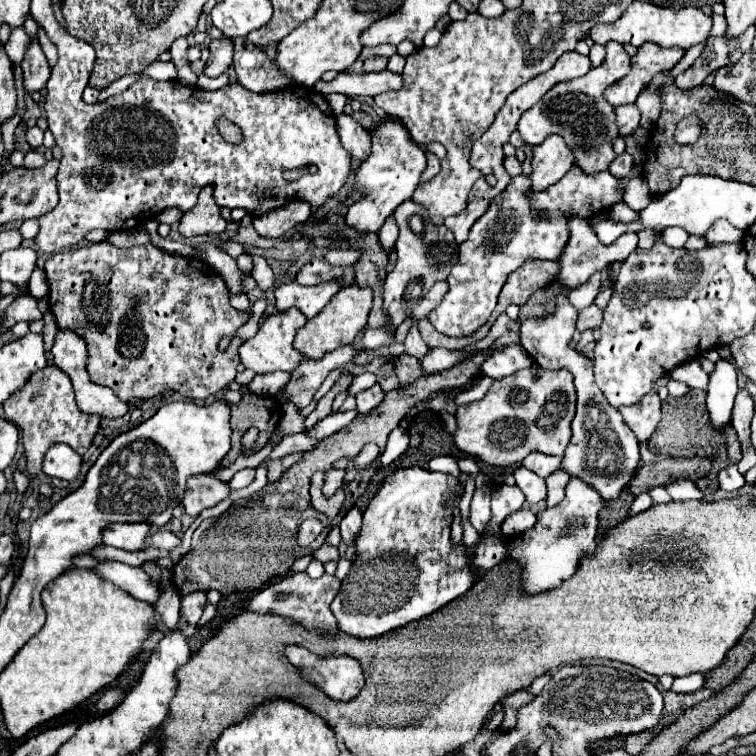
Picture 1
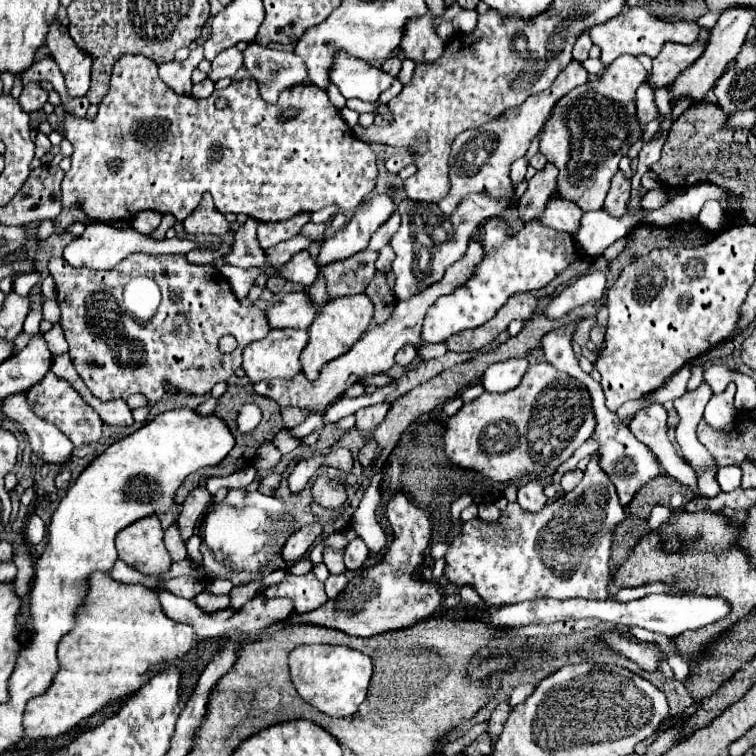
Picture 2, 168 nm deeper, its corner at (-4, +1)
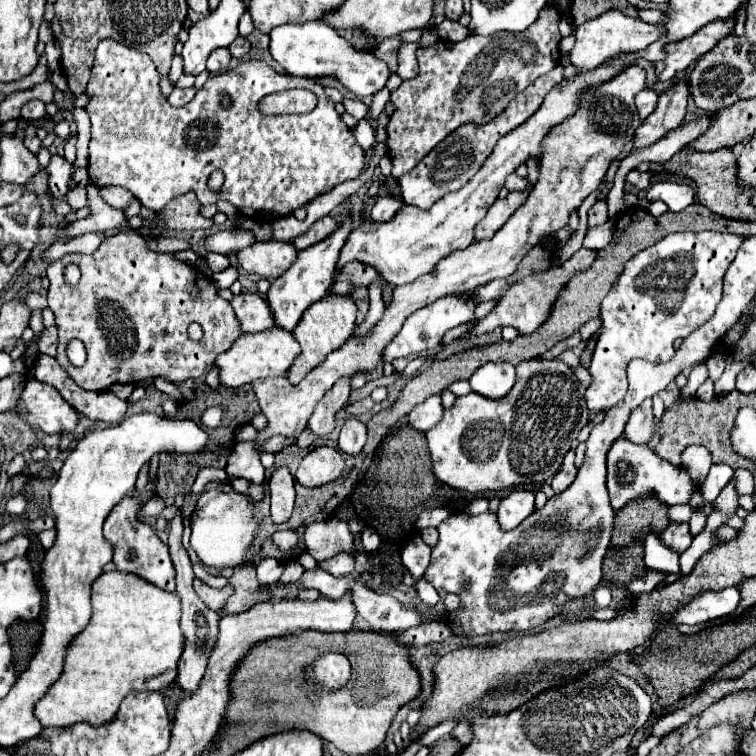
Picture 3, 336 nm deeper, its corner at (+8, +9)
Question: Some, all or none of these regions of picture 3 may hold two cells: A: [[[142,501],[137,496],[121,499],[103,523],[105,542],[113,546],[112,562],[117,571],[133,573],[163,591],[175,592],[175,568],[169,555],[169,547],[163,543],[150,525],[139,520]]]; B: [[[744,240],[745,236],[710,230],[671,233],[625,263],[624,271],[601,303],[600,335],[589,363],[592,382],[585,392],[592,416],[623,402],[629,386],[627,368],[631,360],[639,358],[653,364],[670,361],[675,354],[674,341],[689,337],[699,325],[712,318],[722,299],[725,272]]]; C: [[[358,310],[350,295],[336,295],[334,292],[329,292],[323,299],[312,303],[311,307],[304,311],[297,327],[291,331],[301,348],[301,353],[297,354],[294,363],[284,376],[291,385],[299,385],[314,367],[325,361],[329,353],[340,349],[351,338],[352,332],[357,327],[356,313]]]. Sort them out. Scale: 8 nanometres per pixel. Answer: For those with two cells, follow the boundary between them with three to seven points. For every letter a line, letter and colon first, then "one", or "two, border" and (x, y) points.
A: one
B: one
C: one

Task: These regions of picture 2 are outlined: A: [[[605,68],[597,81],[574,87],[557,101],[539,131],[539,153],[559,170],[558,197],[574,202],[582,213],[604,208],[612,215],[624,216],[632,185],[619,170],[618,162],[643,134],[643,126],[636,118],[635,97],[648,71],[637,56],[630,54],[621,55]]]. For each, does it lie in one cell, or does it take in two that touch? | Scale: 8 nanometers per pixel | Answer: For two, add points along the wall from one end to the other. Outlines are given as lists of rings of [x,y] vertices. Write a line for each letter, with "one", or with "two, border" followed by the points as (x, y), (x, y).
A: two, border (619, 170), (611, 177), (609, 188), (603, 200), (603, 207)

